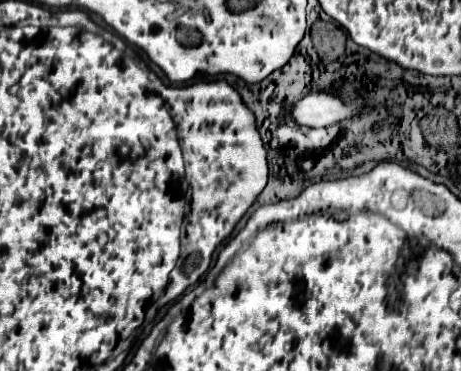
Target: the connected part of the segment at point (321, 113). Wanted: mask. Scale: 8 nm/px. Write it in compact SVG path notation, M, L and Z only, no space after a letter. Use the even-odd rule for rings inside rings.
M319 91L299 99L291 109L291 117L295 119L297 125L327 127L353 117L357 109L359 109L359 101L353 101L351 105L343 105L341 97Z

